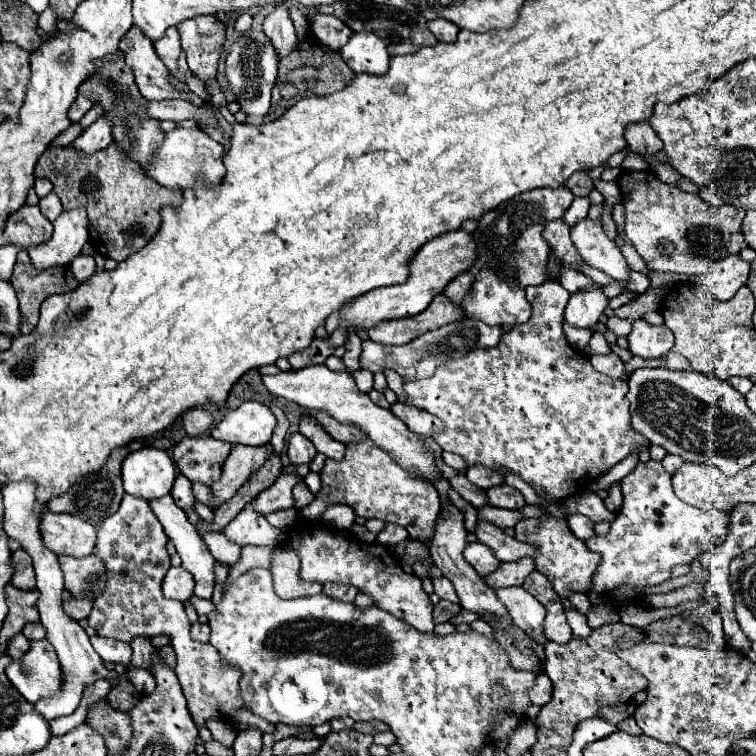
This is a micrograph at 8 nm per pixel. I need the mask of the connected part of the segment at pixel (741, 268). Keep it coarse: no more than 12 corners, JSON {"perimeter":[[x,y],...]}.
{"perimeter":[[726,256],[710,266],[702,286],[730,300],[748,280],[750,264]]}

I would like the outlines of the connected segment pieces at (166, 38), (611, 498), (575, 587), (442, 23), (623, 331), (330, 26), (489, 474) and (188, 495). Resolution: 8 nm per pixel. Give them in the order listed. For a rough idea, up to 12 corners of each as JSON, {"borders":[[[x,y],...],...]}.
{"borders":[[[174,26],[154,42],[158,56],[170,74],[180,80],[178,70],[180,36]],[[620,484],[610,488],[608,498],[604,500],[606,508],[616,514],[622,506]],[[564,518],[520,520],[514,536],[536,544],[536,570],[560,598],[588,592],[600,556]],[[432,20],[428,28],[440,42],[456,42],[456,24],[444,20]],[[608,318],[606,324],[616,336],[628,336],[632,320]],[[316,14],[310,28],[320,42],[340,50],[352,30],[336,16]],[[480,466],[468,468],[466,478],[488,490],[504,482],[498,472]],[[178,476],[172,488],[174,502],[182,508],[194,508],[196,498],[190,480]]]}

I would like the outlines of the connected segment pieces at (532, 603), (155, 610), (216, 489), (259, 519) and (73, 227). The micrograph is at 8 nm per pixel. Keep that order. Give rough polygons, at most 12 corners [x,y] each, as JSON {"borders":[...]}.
{"borders":[[[500,588],[512,622],[544,636],[546,608],[524,588]],[[126,494],[98,528],[106,588],[88,624],[132,642],[166,634],[194,722],[244,706],[240,672],[190,638],[162,594],[168,536]],[[234,446],[212,490],[212,506],[230,500],[262,466],[268,446]],[[250,504],[224,528],[238,546],[276,548],[286,532]],[[84,208],[62,212],[54,236],[30,246],[36,268],[68,266],[88,242]]]}

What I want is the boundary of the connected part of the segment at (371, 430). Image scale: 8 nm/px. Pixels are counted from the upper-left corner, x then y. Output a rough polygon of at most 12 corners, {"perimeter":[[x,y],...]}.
{"perimeter":[[326,366],[262,376],[270,394],[360,426],[410,472],[440,474],[422,436]]}

